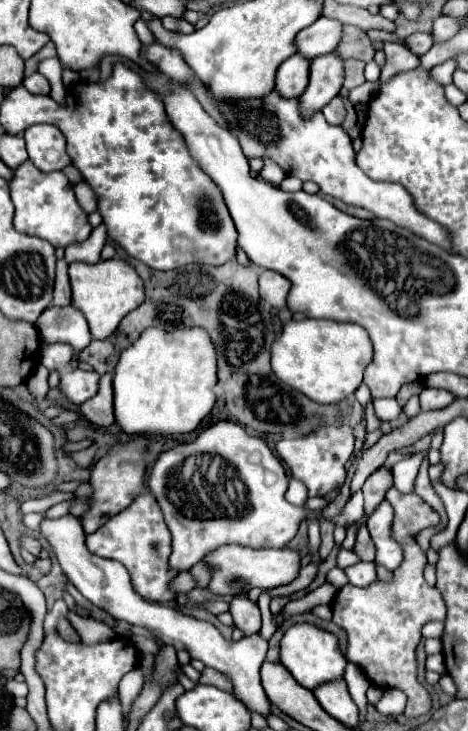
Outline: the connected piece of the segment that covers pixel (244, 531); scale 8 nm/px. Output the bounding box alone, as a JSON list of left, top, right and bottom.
[148,422,323,570]

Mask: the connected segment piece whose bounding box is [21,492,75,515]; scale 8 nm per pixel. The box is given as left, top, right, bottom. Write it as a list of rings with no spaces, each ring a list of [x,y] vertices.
[[[55,492],[45,497],[37,497],[25,501],[21,506],[21,511],[24,515],[31,512],[43,513],[55,504],[58,504],[63,501],[70,501],[74,498],[75,496],[73,492]]]

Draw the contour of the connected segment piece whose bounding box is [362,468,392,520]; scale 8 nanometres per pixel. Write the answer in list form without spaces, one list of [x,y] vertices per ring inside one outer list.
[[[378,468],[364,484],[364,518],[370,516],[370,512],[384,500],[386,490],[392,486],[392,472],[388,468]]]

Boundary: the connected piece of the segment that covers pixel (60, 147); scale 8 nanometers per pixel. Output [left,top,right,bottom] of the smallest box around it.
[24,124,70,172]

